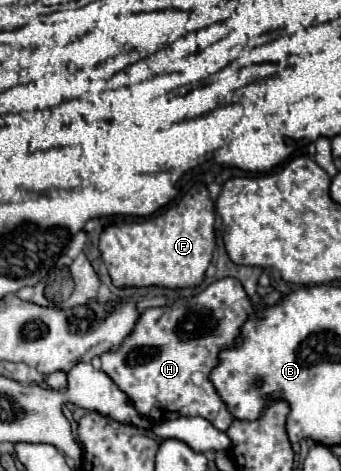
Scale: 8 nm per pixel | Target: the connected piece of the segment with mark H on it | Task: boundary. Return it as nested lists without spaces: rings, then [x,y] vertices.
[[[222,278],[212,282],[206,290],[200,294],[194,294],[190,298],[180,298],[170,306],[162,308],[148,308],[142,312],[140,320],[136,322],[136,328],[124,340],[120,350],[116,352],[106,352],[102,358],[102,372],[110,376],[110,380],[128,396],[132,406],[138,410],[148,420],[162,422],[168,418],[180,418],[180,416],[202,416],[210,420],[217,429],[225,432],[233,422],[233,417],[226,407],[226,404],[220,400],[214,384],[208,384],[212,368],[218,364],[220,352],[228,350],[234,346],[236,338],[240,336],[240,330],[244,322],[248,320],[250,314],[254,314],[254,306],[244,292],[242,284],[236,278]]]

